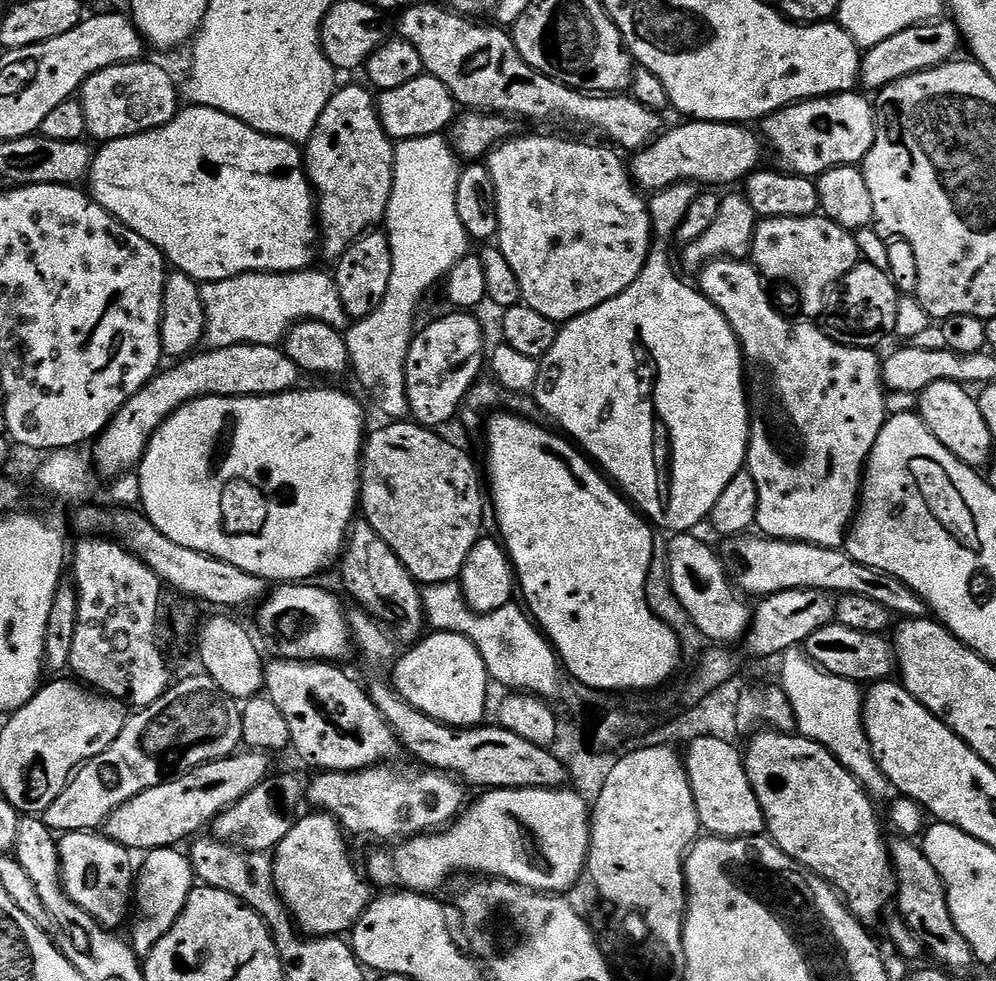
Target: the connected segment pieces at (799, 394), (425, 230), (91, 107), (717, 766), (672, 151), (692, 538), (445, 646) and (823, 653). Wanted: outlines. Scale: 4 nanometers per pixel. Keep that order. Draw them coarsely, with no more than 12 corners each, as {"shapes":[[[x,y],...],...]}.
{"shapes":[[[699,291],[744,354],[756,528],[840,548],[888,411],[881,357]],[[440,134],[399,141],[390,286],[349,323],[351,371],[384,418],[409,415],[404,367],[424,294],[470,237],[462,164]],[[112,64],[78,99],[100,142],[166,126],[182,101],[160,64]],[[700,737],[686,750],[701,829],[761,835],[741,749]],[[680,122],[630,160],[637,189],[747,180],[759,135]],[[692,532],[667,543],[669,581],[716,646],[743,641],[749,601],[717,549]],[[433,631],[391,665],[410,706],[483,725],[490,677],[462,634]],[[835,622],[802,648],[819,668],[871,686],[898,668],[887,635]]]}

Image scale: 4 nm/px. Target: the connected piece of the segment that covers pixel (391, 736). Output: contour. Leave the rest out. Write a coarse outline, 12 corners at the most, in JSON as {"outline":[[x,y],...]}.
{"outline":[[276,658],[264,686],[316,770],[377,767],[398,741],[332,662]]}

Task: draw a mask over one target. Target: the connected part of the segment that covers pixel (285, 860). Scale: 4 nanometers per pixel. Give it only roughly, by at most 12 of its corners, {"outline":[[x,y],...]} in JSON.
{"outline":[[301,815],[274,850],[301,933],[343,937],[374,892],[340,823]]}

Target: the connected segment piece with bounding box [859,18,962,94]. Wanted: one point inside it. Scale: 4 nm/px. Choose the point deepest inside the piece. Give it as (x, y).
(926, 46)

